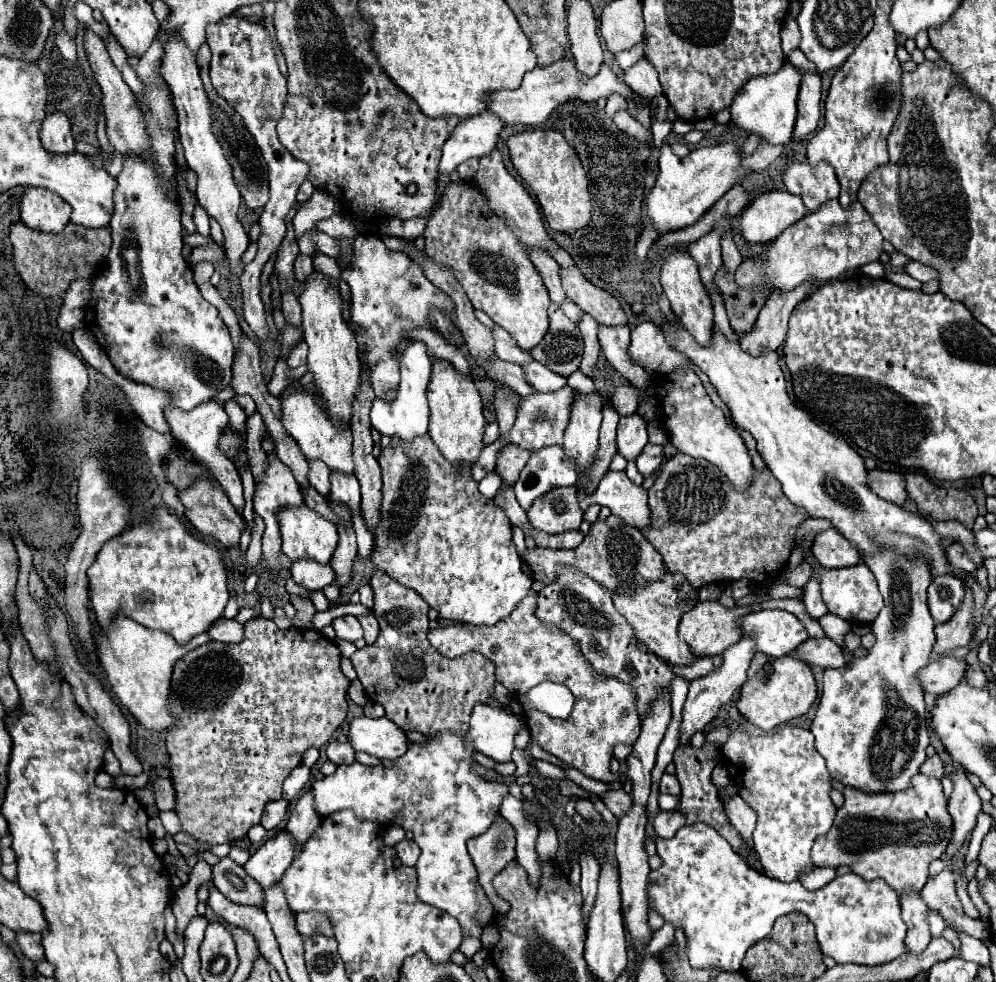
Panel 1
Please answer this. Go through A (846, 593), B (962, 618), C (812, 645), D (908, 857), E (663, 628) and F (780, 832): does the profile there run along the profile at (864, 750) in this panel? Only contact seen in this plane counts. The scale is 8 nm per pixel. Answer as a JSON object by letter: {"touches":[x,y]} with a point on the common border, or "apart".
{"A":{"touches":[877,587]},"B":{"touches":[935,641]},"C":{"touches":[836,667]},"D":{"touches":[884,791]},"E":"apart","F":{"touches":[820,753]}}

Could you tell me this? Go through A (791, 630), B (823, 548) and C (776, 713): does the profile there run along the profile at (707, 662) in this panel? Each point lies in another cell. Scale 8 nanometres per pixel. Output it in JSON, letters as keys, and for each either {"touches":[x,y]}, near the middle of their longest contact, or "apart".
{"A":"apart","B":"apart","C":"apart"}

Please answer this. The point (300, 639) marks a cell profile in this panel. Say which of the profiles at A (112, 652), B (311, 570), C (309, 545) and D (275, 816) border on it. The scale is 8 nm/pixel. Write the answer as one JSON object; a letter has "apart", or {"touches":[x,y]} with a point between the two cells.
{"A":{"touches":[170,686]},"B":"apart","C":"apart","D":{"touches":[265,806]}}

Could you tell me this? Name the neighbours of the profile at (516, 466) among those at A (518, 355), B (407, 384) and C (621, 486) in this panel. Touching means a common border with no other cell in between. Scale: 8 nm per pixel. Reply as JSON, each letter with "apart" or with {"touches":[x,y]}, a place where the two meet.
{"A":"apart","B":"apart","C":"apart"}

